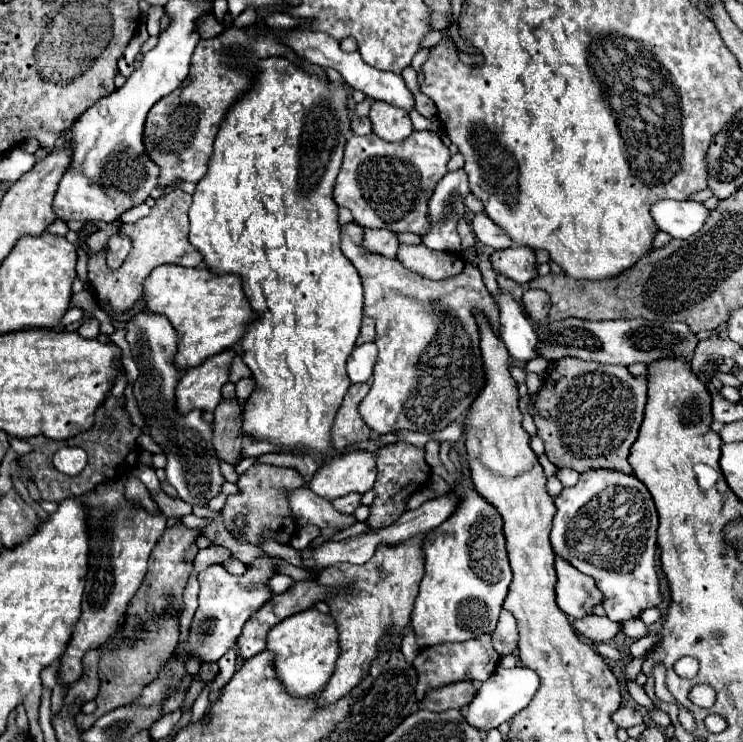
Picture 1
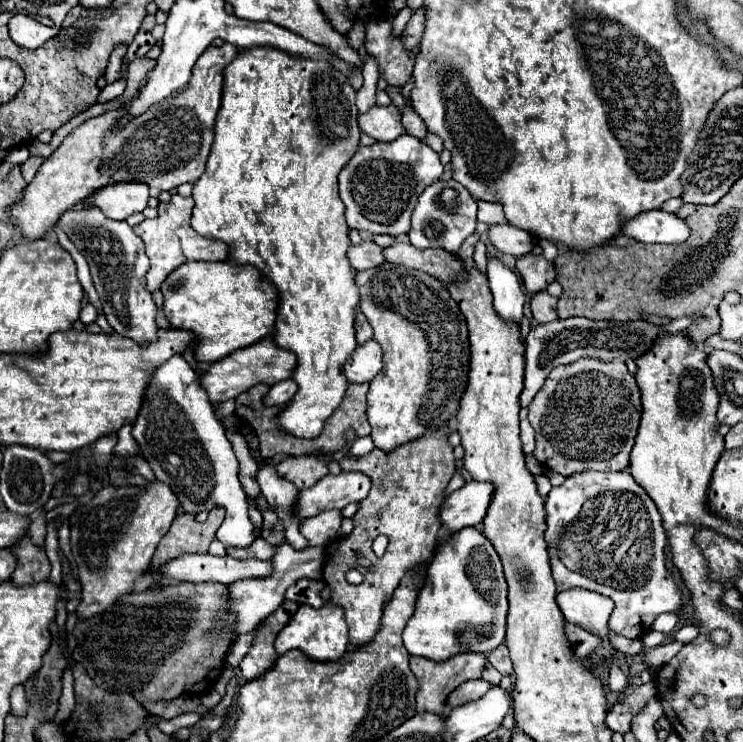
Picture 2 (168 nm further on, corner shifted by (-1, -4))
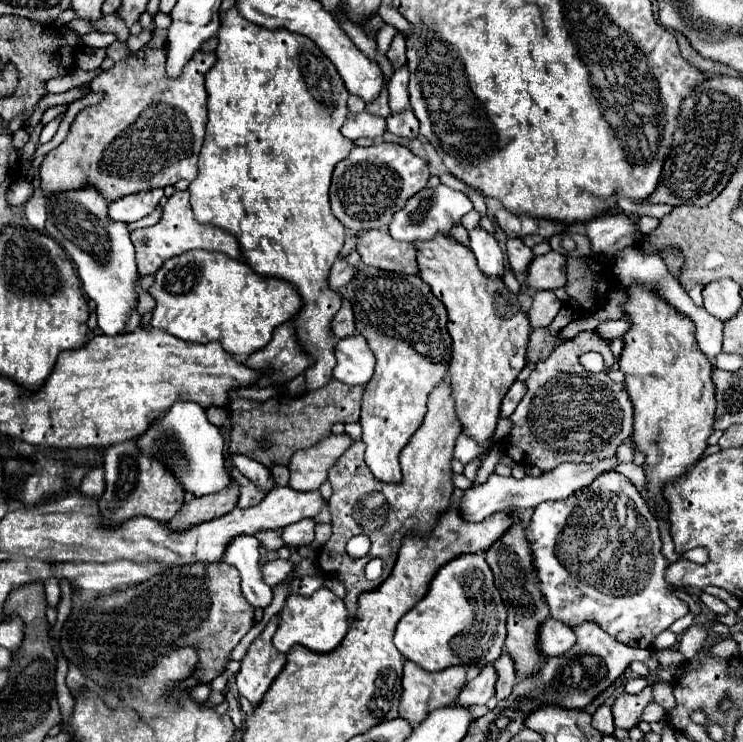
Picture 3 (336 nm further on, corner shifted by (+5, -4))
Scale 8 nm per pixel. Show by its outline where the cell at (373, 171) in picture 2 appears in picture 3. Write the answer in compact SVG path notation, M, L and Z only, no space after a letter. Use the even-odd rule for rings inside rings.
M381 142L367 148L355 146L351 154L333 170L331 210L351 232L381 228L387 230L393 214L429 182L429 164L415 156L407 146Z

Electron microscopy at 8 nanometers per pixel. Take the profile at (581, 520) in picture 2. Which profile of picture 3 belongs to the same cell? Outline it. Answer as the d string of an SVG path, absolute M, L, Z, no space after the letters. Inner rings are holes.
M619 472L601 474L593 484L577 490L565 500L541 502L529 522L527 538L535 558L541 594L551 608L551 618L575 626L575 622L595 620L609 636L629 646L645 646L655 634L667 630L677 618L689 612L689 606L667 586L667 560L661 554L661 538L657 518L649 510L645 498Z

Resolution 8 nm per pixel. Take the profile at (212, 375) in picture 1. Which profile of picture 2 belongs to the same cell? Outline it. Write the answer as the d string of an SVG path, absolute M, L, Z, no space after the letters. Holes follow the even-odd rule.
M267 336L267 338L263 338L261 342L257 342L253 346L237 350L235 354L223 358L221 362L213 362L211 368L205 372L205 376L201 378L201 384L207 390L209 400L213 404L219 404L219 402L225 402L229 398L237 398L239 394L243 394L245 390L249 390L257 384L273 386L281 380L287 380L287 378L291 378L295 366L297 366L295 354L291 354L289 350L279 348L273 342L273 336Z

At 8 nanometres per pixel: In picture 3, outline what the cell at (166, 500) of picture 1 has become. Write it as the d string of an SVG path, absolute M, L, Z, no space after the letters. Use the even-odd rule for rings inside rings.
M94 466L93 474L86 474L83 478L80 491L86 496L101 497L105 489L104 468L103 466Z

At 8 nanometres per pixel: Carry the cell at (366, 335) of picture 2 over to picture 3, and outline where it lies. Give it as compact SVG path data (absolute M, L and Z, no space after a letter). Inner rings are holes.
M343 298L343 306L337 312L337 316L333 318L331 328L337 338L347 338L347 336L355 334L355 318L353 318L353 310L351 310L347 298Z

